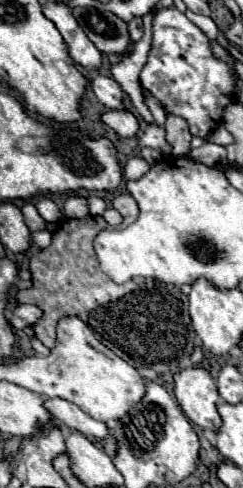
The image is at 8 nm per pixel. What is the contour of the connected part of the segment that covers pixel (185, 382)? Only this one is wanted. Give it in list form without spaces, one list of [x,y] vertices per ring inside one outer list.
[[[187,367],[175,373],[173,381],[175,397],[183,413],[195,425],[217,431],[221,425],[221,417],[215,409],[215,403],[219,403],[219,391],[211,373],[203,367]]]

